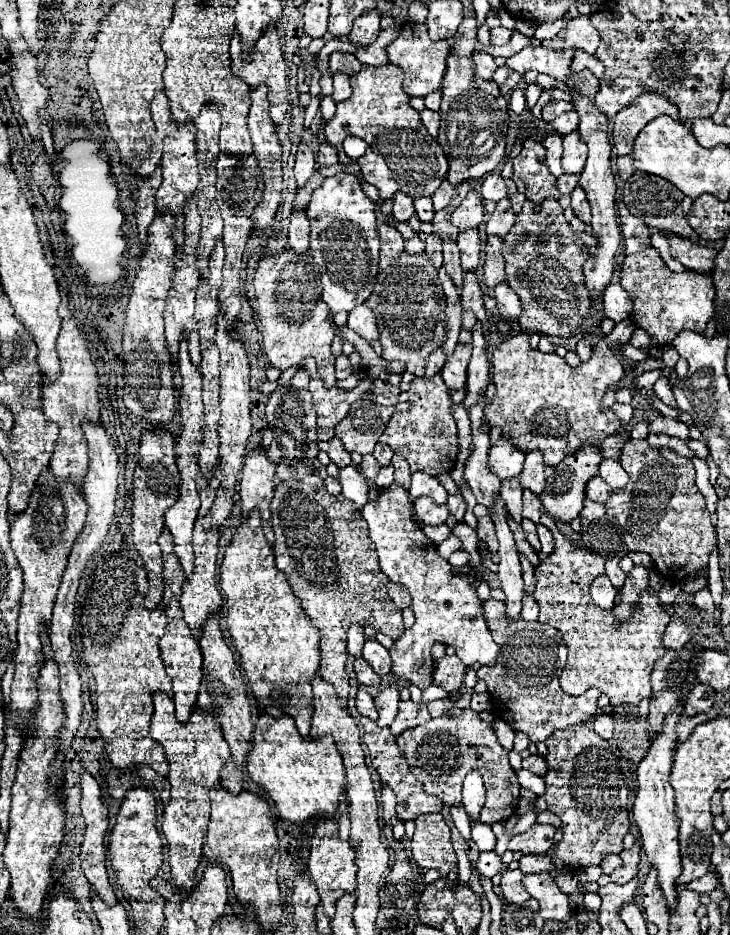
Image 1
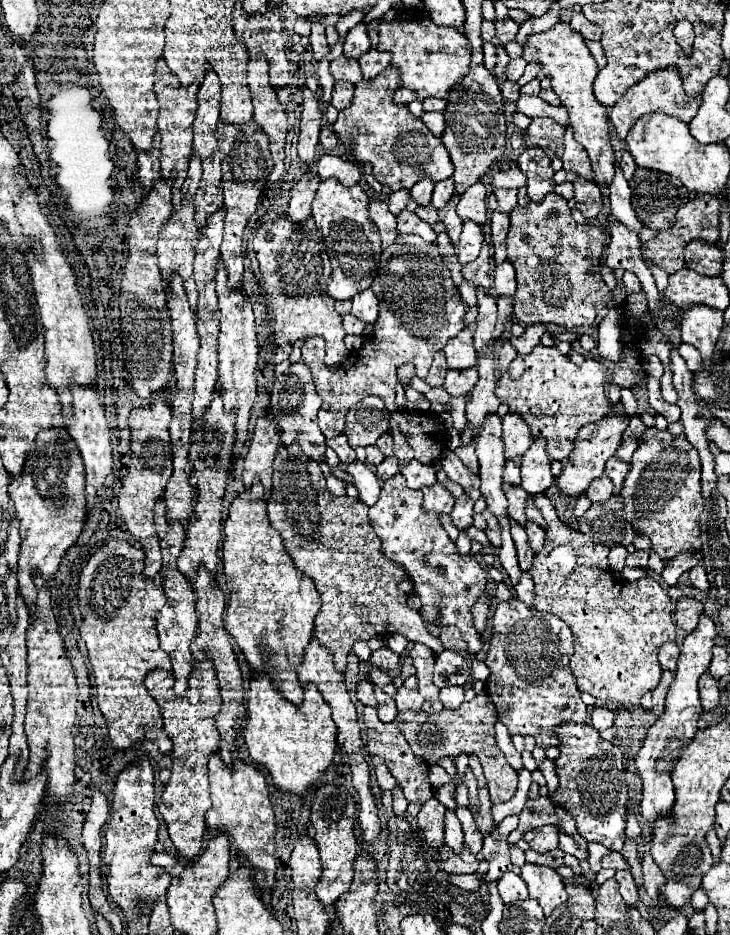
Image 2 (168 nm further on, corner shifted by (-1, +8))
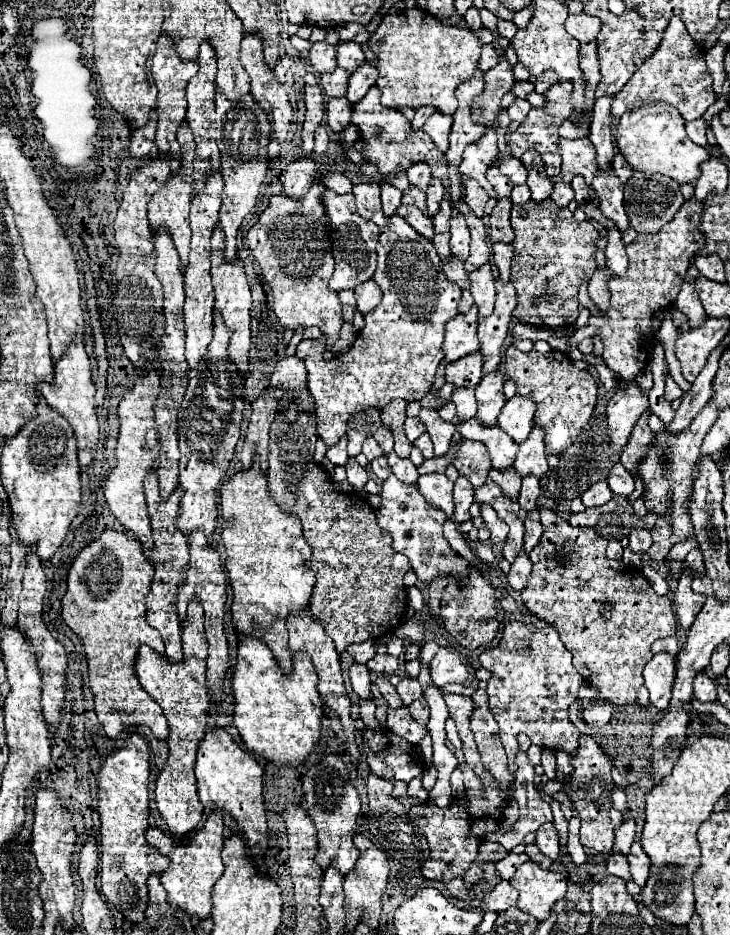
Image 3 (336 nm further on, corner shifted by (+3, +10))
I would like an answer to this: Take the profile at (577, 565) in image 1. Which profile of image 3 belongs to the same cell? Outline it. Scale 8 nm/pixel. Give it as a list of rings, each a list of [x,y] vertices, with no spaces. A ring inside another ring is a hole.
[[[542,508],[540,522],[544,534],[540,544],[528,554],[532,560],[532,574],[522,592],[522,602],[528,612],[548,620],[556,626],[564,646],[572,652],[572,664],[584,682],[598,692],[598,702],[632,704],[636,692],[644,686],[642,670],[650,662],[652,642],[668,636],[676,636],[676,618],[672,614],[672,602],[666,596],[658,596],[640,568],[626,566],[606,558],[606,540],[590,528],[574,528],[562,520],[556,512]]]

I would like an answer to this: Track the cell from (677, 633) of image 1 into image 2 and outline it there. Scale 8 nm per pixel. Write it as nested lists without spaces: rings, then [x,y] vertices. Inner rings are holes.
[[[686,596],[680,598],[676,604],[676,616],[674,616],[678,628],[682,628],[684,632],[692,632],[698,624],[698,618],[702,612],[704,612],[704,606],[698,600],[686,598]]]

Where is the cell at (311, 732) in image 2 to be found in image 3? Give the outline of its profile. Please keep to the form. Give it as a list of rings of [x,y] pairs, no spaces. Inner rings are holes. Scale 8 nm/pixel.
[[[242,638],[232,674],[234,726],[252,754],[264,756],[274,766],[300,766],[316,748],[322,734],[324,706],[318,694],[318,676],[308,654],[292,656],[292,674],[284,674],[262,640]]]

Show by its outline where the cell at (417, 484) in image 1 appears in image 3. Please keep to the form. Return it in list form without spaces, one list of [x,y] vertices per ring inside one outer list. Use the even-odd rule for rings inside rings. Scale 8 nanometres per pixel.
[[[394,452],[386,454],[386,458],[388,458],[388,464],[392,468],[392,474],[398,476],[400,482],[404,482],[404,484],[416,484],[420,474],[418,474],[418,468],[410,460],[398,458]]]

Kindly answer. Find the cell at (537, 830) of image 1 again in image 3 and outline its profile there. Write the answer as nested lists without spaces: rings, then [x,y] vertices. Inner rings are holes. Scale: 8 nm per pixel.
[[[542,824],[536,830],[536,842],[544,856],[552,860],[558,858],[558,830],[554,828],[554,824]]]

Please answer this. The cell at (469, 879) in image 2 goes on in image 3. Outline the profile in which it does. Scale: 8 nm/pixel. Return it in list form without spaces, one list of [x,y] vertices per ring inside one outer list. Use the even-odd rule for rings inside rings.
[[[502,880],[496,884],[496,888],[492,892],[482,894],[476,892],[476,896],[482,900],[480,908],[482,910],[492,910],[492,912],[504,912],[510,906],[514,906],[518,902],[518,890],[514,886],[510,886],[508,880]]]

